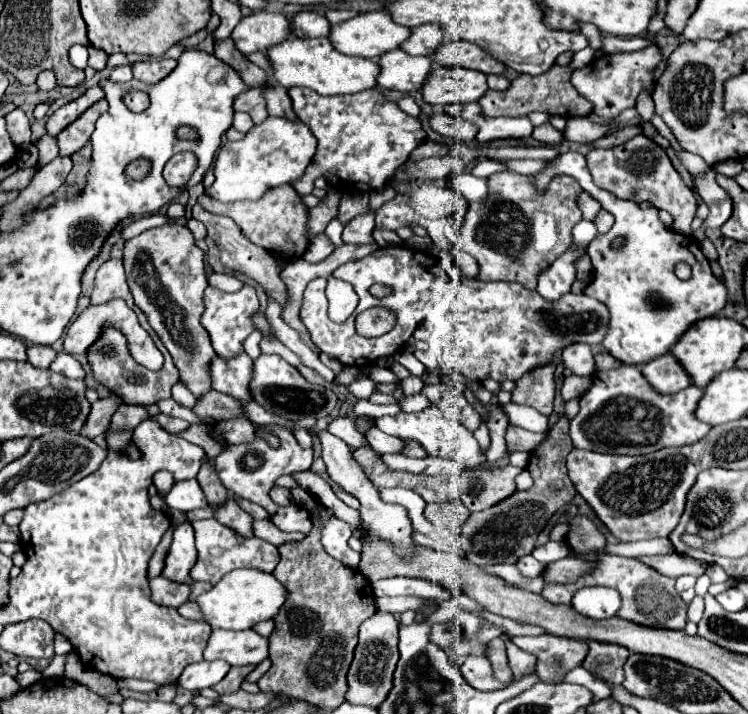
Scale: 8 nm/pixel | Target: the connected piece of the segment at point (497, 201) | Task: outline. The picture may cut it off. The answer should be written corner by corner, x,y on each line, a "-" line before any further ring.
502,171
494,173
488,179
488,195
480,203
470,203
464,227
460,231
458,247
472,257
478,259
482,281
516,281
522,283
528,289
534,289
538,283
538,275
550,267
552,261
556,261
572,243
572,227
582,219
582,211
578,209
578,195
580,185
566,175
556,175
556,179
550,181
550,187
546,193
538,195
532,187
532,177
520,175
514,171

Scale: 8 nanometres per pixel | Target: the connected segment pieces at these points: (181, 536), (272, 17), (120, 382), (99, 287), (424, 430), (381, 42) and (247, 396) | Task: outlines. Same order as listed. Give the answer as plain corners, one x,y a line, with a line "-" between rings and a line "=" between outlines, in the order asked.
178,525
174,531
174,539
166,557
164,577
176,583
192,583
190,569
194,567
198,555
194,547
194,529
192,525
=
258,11
242,17
242,21
232,31
232,39
244,55
266,51
268,47
274,47
290,37
290,21
282,13
268,11
=
104,331
104,335
90,347
88,351
88,361
90,367
94,371
94,377
108,389
108,391
116,391
116,395
120,395
126,403
138,403
138,405
152,405
158,403
162,399
172,397
170,389
174,383
178,383
178,375
176,375
176,367
172,367
172,359
168,355
168,351
164,351
160,337
152,331
150,335
156,343
156,347
162,351
164,355
164,365
160,371
148,371
144,367
140,367
130,355
128,355
128,347
124,343
124,335
120,335
120,331
=
110,259
106,261
98,273
96,273
96,281
94,281
94,293
92,293
92,303
100,303
100,301
108,301
120,297
124,299
140,317
140,325
146,329
148,321
142,317
144,313
136,307
132,293
128,289
128,283
124,279
124,267
122,267
122,259
=
428,407
422,413
398,413
394,417
380,417
376,421
376,425
384,433
394,435
398,439
418,441
430,457
446,457
446,459
454,459
454,461
464,461
464,465
468,469
478,469
486,463
486,455
482,453
482,447
478,445
474,433
468,431
464,427
464,423
460,423
460,421
444,419
440,415
440,411
436,411
436,407
=
388,11
360,13
354,19
348,19
340,25
334,25
332,33
330,33
330,41
340,53
354,55
354,57
368,57
368,59
378,59
382,53
400,47
400,43
408,37
410,37
410,29
394,23
392,15
=
244,353
240,359
232,359
232,363
224,363
222,359
212,361
212,389
232,395
238,401
254,401
250,393
252,381
252,359

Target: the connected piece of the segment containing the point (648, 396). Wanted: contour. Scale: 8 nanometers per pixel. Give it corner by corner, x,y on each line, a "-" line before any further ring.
620,365
610,371
596,371
590,389
580,397
580,413
570,421
570,435
576,449
646,455
660,447
680,447
700,441
712,425
696,419
696,407
704,389
690,385
674,395
662,395
650,387
638,365

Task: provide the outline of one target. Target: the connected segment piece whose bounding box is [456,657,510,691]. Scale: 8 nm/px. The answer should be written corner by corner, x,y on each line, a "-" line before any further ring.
458,657
456,663
460,665
462,673
464,673
464,679
478,691
496,691
496,689
502,689
510,683
500,683
494,679
494,673
492,673
492,665
490,661
484,657
484,659
476,659
476,657

